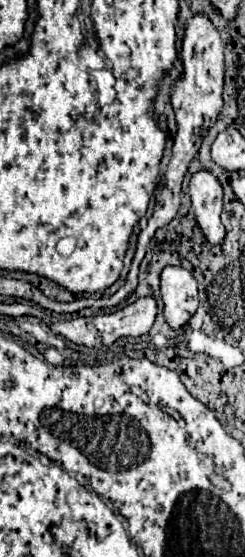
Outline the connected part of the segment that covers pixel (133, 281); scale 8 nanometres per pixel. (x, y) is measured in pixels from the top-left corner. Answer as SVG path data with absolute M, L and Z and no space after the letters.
M193 16L187 24L187 32L185 32L185 38L183 38L183 50L181 50L181 58L183 58L183 78L175 84L175 90L173 90L173 96L171 96L171 104L173 104L173 110L175 110L175 116L177 116L177 138L175 138L175 148L173 148L173 158L165 170L165 176L163 176L163 188L157 192L157 204L155 204L155 212L153 216L148 219L147 228L141 230L139 234L139 240L137 240L137 252L135 252L135 258L133 258L133 264L131 264L131 272L125 280L125 284L109 298L99 298L99 300L93 300L93 298L87 298L83 302L69 302L69 304L61 304L57 300L49 300L45 294L41 294L35 286L31 286L29 282L23 282L19 280L19 298L23 300L33 300L37 302L41 308L47 308L47 310L53 310L53 312L77 312L81 308L113 308L117 306L119 302L123 302L129 294L135 292L137 288L137 274L139 274L139 264L147 252L147 244L149 240L153 238L155 230L161 228L161 226L167 226L173 216L177 214L179 210L179 204L181 204L181 182L183 182L183 176L191 164L191 160L197 156L197 150L201 146L201 140L203 140L203 134L209 132L209 128L215 124L221 108L223 108L223 98L221 98L221 92L223 92L223 76L225 76L225 64L223 64L223 42L221 42L221 36L219 32L215 30L215 26L209 22L209 18L205 16Z

